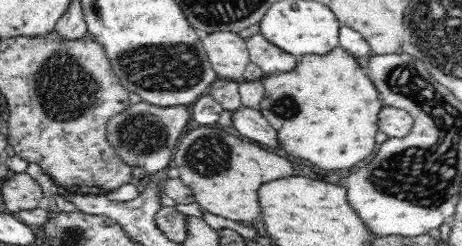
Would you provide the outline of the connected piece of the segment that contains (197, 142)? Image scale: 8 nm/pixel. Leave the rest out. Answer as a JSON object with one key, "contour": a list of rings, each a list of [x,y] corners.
{"contour":[[[200,125],[185,133],[173,151],[171,165],[178,169],[180,179],[192,188],[195,201],[208,214],[258,230],[261,230],[263,214],[258,201],[260,187],[264,183],[296,175],[290,159],[280,157],[271,148],[230,135],[215,125]]]}

